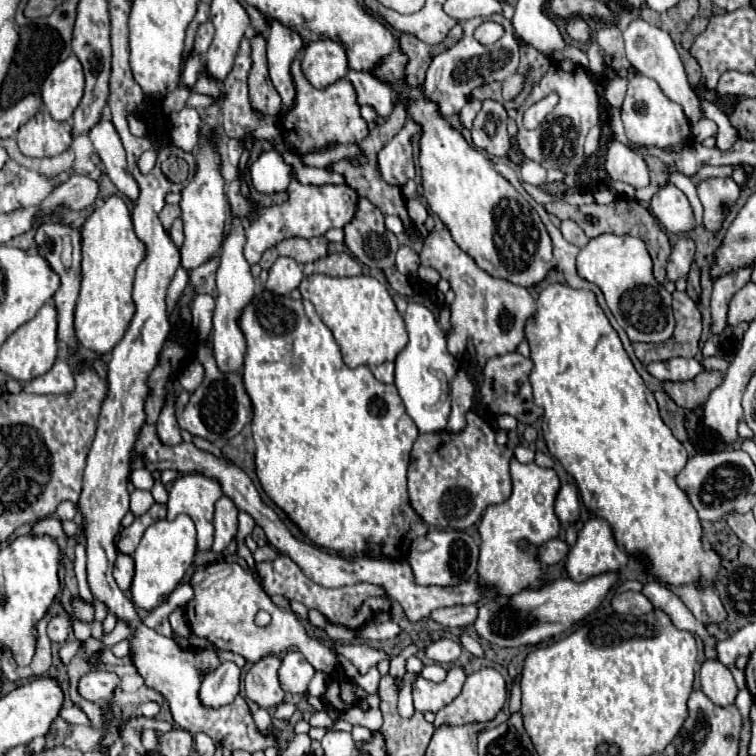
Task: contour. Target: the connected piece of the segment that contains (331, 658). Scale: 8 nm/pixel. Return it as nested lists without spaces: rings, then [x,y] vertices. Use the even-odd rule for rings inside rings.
[[[231,555],[231,557],[233,563],[217,561],[199,567],[191,577],[195,597],[187,603],[183,613],[191,625],[193,635],[207,639],[211,645],[215,645],[221,651],[239,653],[251,663],[259,661],[265,655],[283,655],[289,649],[299,649],[315,669],[331,675],[337,667],[337,657],[323,643],[311,639],[305,633],[305,627],[295,613],[279,609],[271,601],[271,597],[253,577],[253,571],[247,567],[245,559],[241,559],[239,555]],[[261,609],[271,615],[271,623],[267,627],[255,625],[255,615]]]

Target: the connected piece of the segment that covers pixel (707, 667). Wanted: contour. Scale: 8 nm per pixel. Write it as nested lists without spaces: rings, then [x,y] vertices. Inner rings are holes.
[[[705,661],[701,671],[701,689],[703,693],[719,707],[727,707],[737,697],[737,685],[731,671],[719,661]]]

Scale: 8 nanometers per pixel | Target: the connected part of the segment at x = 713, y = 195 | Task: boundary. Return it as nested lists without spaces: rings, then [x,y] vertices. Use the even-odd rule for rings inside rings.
[[[731,177],[727,179],[707,179],[697,185],[697,197],[703,205],[703,225],[709,231],[719,231],[723,227],[723,221],[727,217],[727,211],[723,211],[723,203],[735,205],[739,197],[739,185]]]

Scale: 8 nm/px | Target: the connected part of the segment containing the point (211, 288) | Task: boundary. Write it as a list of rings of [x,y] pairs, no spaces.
[[[211,257],[209,261],[205,261],[203,265],[199,265],[197,269],[193,269],[189,273],[189,279],[195,287],[195,293],[209,293],[213,297],[217,297],[217,287],[215,287],[215,273],[219,267],[219,257]]]

